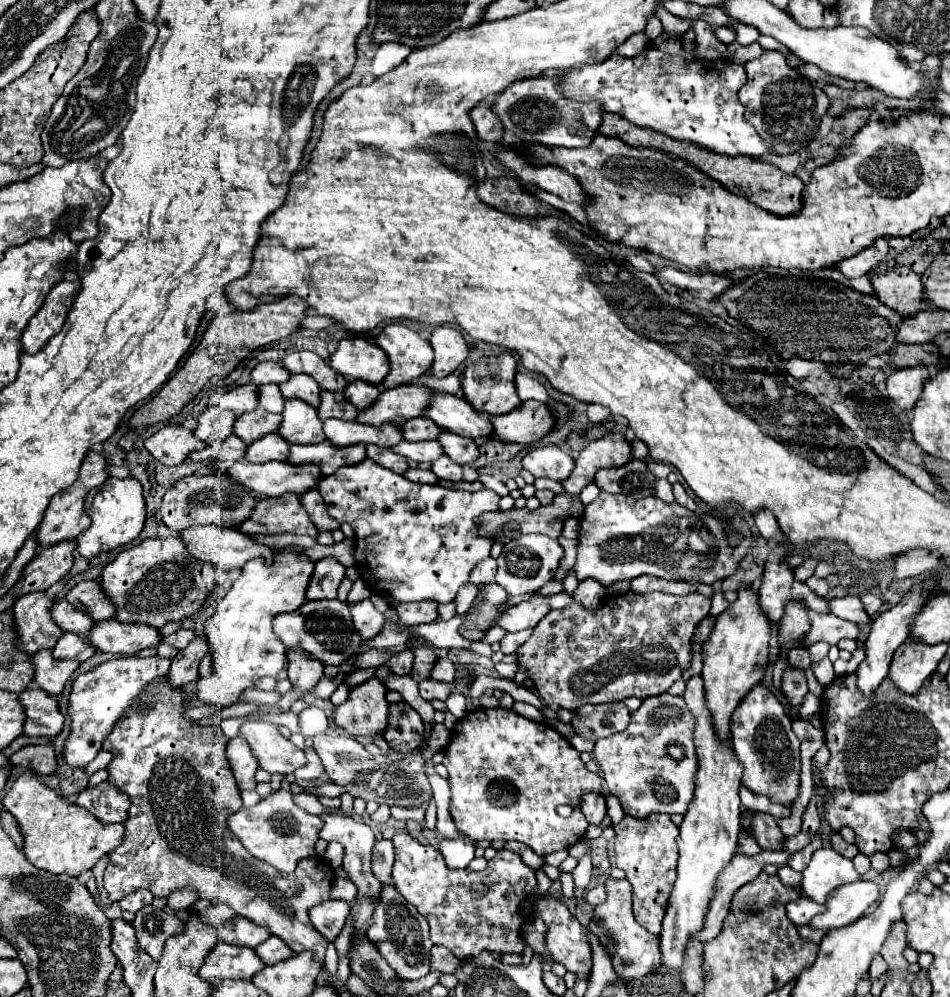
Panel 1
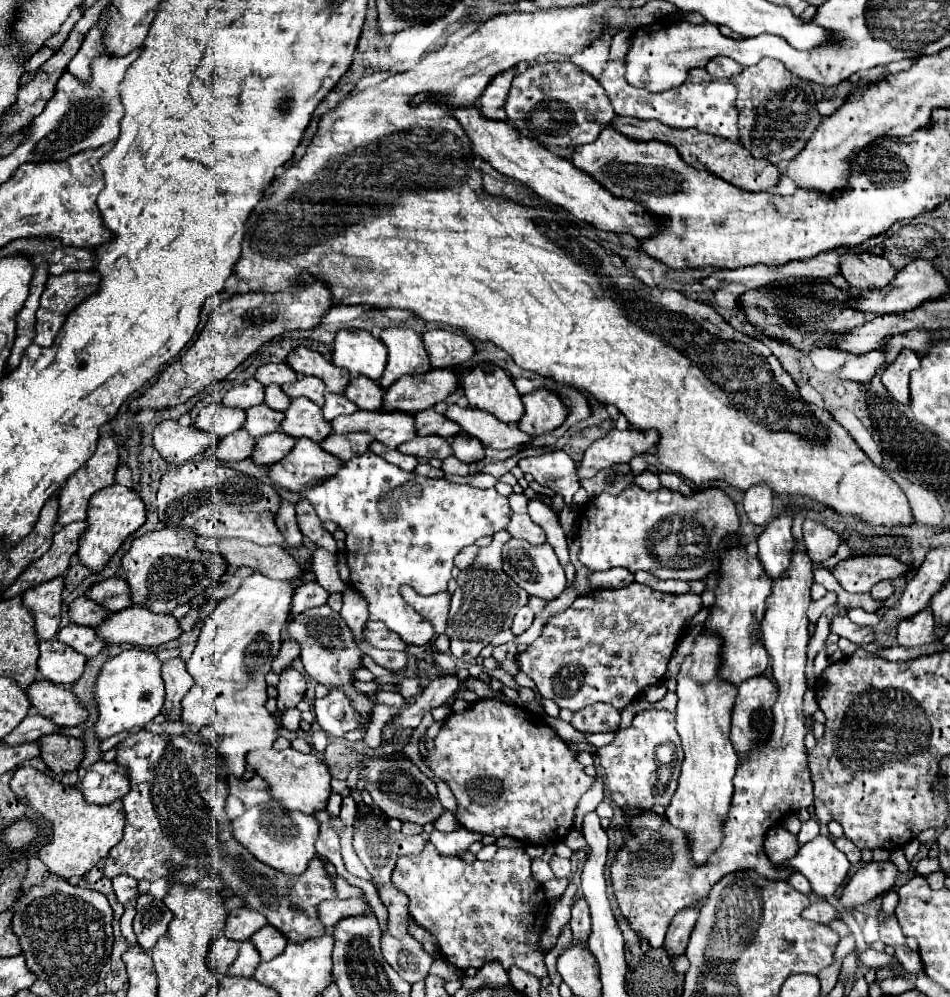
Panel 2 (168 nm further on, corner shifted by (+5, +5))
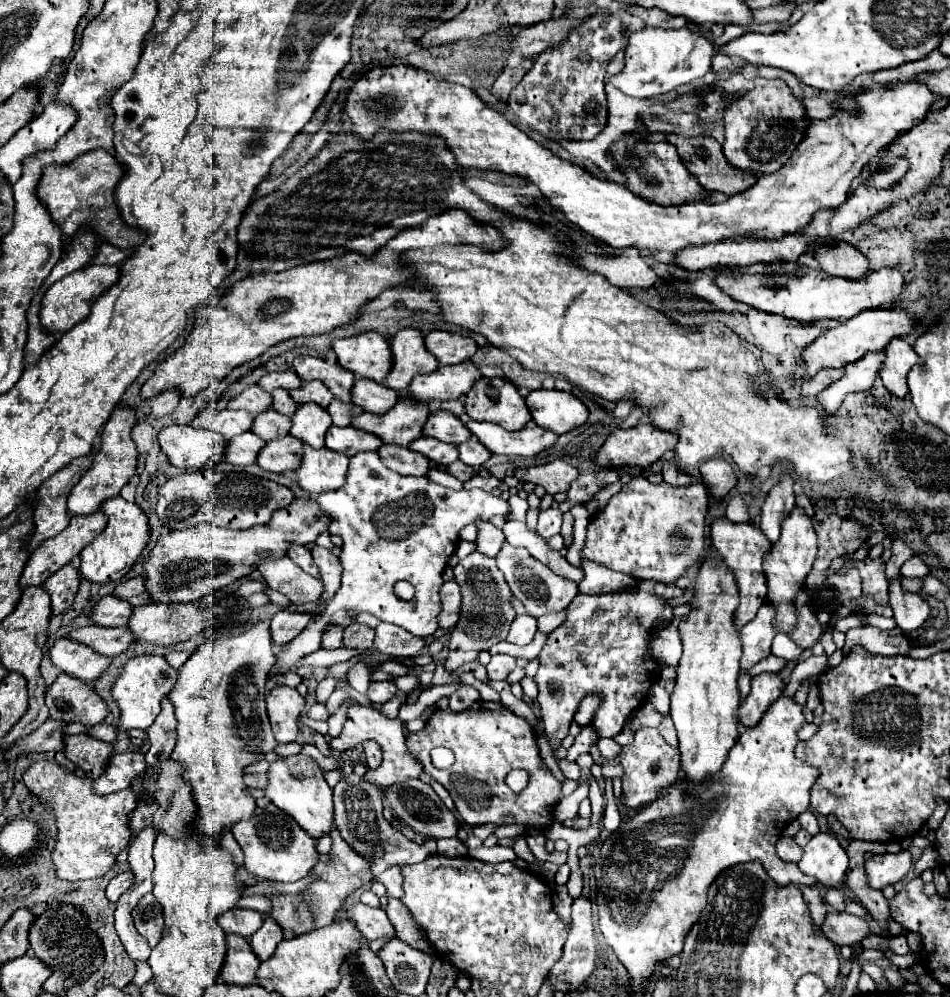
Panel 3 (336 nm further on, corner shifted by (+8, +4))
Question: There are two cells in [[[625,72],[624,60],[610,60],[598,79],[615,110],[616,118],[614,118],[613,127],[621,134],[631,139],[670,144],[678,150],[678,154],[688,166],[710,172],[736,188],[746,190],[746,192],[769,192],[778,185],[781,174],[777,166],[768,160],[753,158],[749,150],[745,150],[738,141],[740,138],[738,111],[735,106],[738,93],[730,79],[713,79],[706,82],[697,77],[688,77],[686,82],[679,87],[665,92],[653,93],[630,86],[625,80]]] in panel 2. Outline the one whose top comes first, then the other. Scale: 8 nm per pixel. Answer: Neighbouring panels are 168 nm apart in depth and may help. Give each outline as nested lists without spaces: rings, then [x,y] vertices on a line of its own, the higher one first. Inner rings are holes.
[[[610,60],[598,79],[609,96],[616,115],[638,118],[638,120],[654,120],[673,129],[701,130],[702,133],[728,138],[730,142],[738,142],[740,135],[738,111],[735,106],[738,93],[730,79],[713,79],[706,82],[697,77],[688,77],[679,87],[653,93],[630,86],[625,80],[625,72],[624,60]]]
[[[616,115],[613,127],[631,139],[642,141],[665,142],[675,147],[682,160],[688,166],[697,170],[710,172],[715,176],[729,182],[738,189],[746,192],[772,191],[780,180],[780,172],[774,163],[764,159],[756,159],[751,156],[749,150],[745,150],[738,142],[730,142],[728,138],[720,138],[713,134],[702,133],[696,129],[673,129],[662,122],[654,120],[638,120],[633,117],[621,117]]]

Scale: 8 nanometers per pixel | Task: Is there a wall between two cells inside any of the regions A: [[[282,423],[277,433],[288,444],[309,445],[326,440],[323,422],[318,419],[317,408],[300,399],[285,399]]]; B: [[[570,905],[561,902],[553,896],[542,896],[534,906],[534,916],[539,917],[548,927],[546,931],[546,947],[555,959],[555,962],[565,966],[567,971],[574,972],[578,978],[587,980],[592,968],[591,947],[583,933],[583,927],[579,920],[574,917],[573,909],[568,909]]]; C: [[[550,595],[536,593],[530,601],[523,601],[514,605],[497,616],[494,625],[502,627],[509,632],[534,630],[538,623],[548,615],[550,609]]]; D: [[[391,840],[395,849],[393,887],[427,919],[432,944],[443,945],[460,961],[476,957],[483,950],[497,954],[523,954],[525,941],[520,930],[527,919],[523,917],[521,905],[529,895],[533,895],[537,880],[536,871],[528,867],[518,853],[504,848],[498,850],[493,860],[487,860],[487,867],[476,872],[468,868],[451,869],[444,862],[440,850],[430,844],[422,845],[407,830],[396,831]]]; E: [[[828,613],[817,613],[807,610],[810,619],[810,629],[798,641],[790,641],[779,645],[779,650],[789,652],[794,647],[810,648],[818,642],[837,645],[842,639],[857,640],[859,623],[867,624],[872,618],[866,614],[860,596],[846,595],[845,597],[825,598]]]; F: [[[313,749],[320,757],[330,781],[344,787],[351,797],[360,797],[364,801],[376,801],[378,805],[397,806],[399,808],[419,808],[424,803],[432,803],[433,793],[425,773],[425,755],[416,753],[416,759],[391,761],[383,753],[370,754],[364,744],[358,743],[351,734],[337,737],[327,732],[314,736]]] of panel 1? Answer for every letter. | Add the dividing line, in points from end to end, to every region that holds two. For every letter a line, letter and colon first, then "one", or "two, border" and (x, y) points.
A: one
B: one
C: one
D: one
E: two, border (828, 613), (830, 612), (857, 624)
F: one

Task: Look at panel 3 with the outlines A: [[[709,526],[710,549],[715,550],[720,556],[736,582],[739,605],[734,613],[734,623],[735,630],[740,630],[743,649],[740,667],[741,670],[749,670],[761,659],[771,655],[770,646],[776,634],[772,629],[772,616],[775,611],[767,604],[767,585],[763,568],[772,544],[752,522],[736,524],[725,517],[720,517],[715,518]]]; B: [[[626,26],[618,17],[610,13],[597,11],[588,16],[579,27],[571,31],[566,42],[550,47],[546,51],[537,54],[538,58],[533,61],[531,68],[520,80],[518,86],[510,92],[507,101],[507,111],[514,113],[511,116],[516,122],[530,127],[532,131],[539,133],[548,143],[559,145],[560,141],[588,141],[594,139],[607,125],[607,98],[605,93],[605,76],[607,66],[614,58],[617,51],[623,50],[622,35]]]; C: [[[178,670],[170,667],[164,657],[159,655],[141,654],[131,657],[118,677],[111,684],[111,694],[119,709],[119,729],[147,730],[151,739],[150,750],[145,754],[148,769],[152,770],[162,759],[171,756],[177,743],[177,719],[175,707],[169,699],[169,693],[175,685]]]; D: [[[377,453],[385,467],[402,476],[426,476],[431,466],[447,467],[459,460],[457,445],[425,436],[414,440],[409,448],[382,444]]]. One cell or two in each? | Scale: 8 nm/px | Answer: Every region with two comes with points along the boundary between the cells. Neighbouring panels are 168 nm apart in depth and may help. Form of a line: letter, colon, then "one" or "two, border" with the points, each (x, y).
A: two, border (766, 604), (753, 617), (740, 630)
B: one
C: two, border (168, 694), (161, 699), (160, 710), (152, 724), (146, 729)
D: two, border (409, 448), (423, 454), (432, 465)

